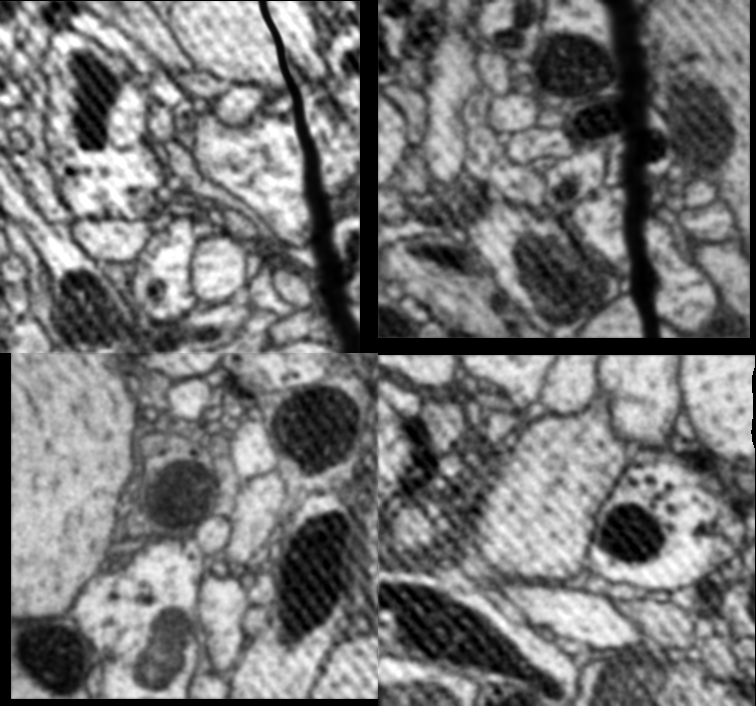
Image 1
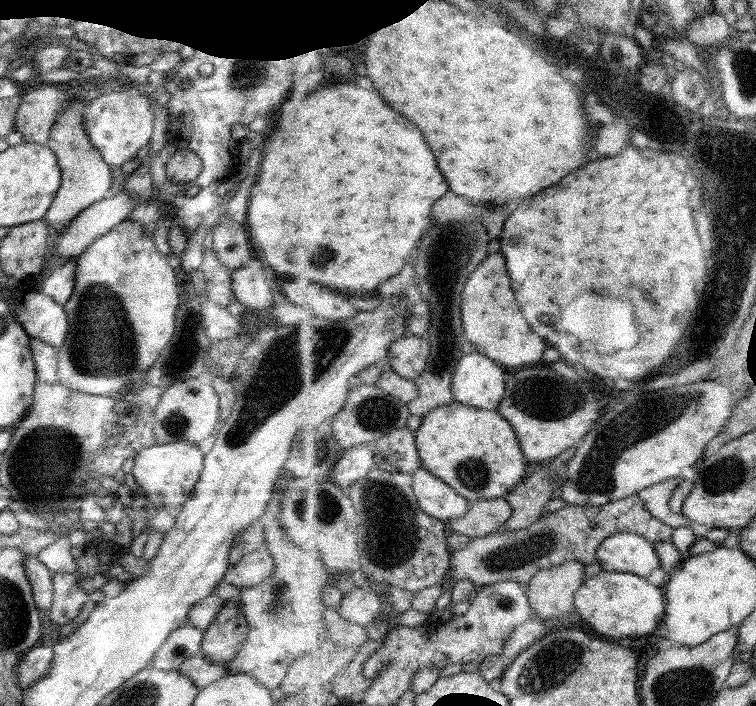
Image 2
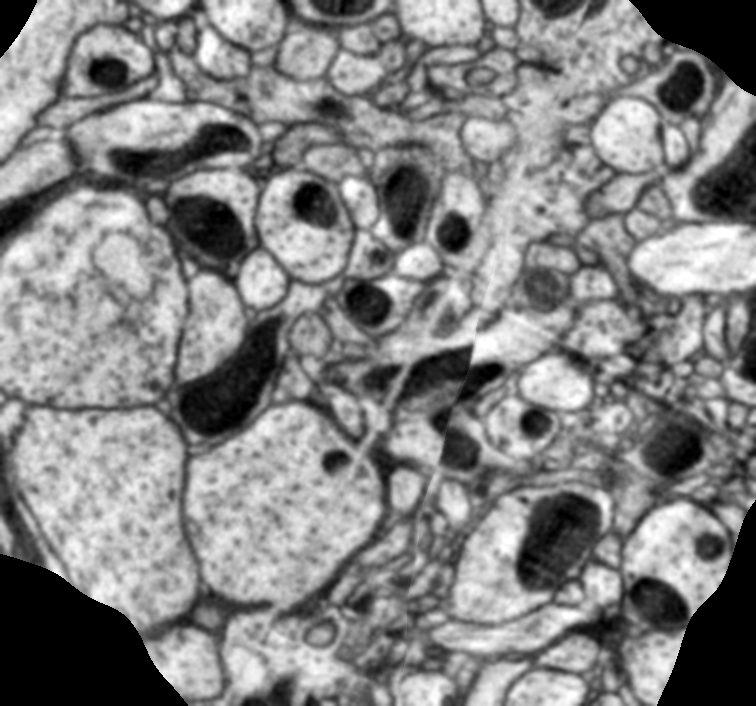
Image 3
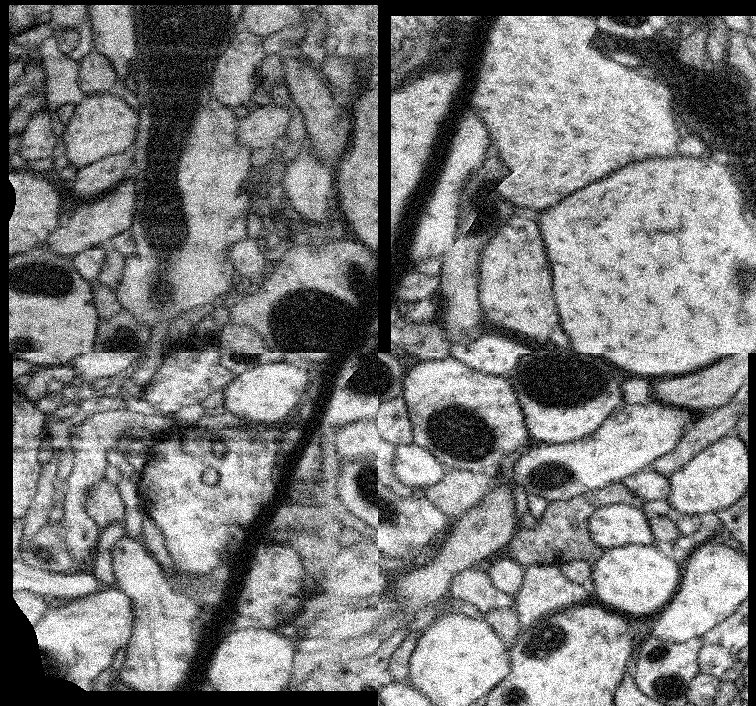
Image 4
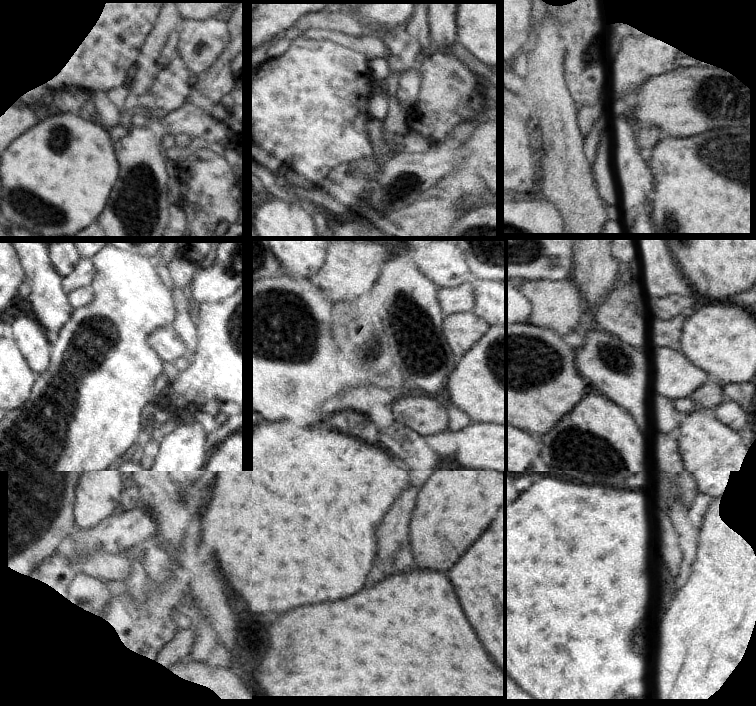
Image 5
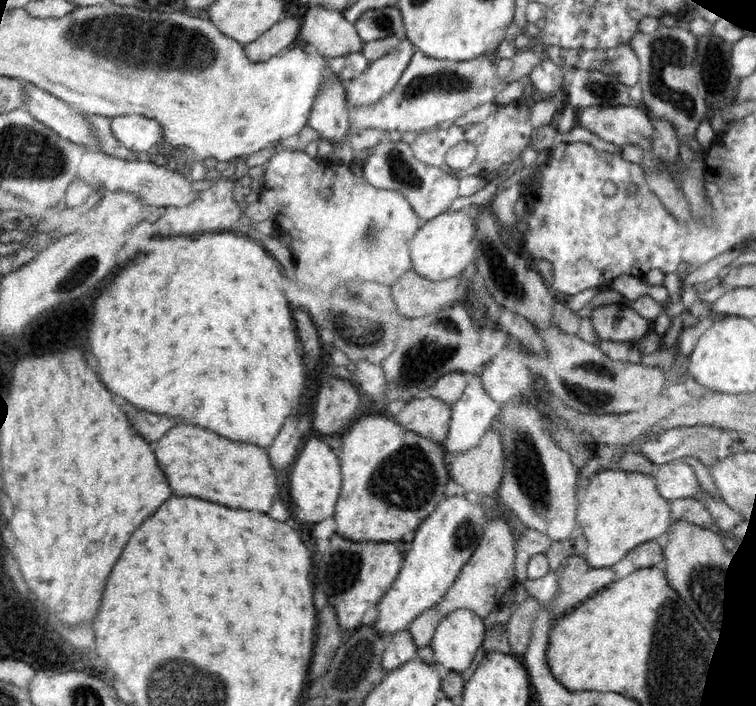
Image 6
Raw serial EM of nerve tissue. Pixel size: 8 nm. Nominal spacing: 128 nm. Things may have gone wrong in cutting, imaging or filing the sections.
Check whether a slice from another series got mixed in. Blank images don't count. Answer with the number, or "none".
1

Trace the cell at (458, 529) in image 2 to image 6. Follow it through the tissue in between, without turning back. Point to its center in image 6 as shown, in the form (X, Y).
(480, 469)

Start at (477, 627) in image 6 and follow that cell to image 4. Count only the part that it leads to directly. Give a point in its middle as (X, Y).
(615, 525)

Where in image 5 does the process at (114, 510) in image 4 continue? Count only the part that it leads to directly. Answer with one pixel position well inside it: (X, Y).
(199, 39)

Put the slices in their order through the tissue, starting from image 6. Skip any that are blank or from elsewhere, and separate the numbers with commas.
6, 5, 4, 3, 2

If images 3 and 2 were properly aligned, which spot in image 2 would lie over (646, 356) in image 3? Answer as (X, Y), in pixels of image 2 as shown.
(112, 530)

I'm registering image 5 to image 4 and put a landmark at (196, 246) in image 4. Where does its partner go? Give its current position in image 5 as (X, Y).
(137, 328)

